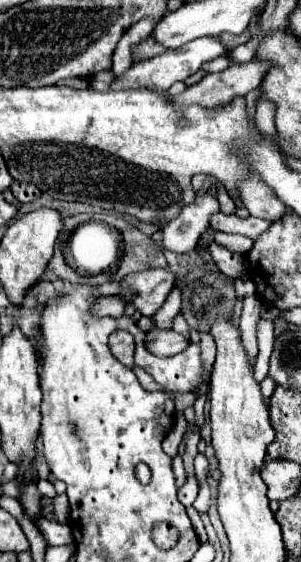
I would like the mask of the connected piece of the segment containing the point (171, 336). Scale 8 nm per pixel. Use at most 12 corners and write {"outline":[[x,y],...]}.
{"outline":[[153,328],[147,348],[159,356],[179,354],[189,338],[175,330]]}

